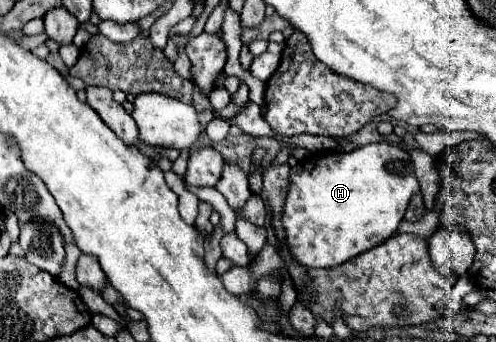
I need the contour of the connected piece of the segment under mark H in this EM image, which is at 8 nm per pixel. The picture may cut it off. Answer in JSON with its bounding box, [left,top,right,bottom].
[282,143,420,269]

